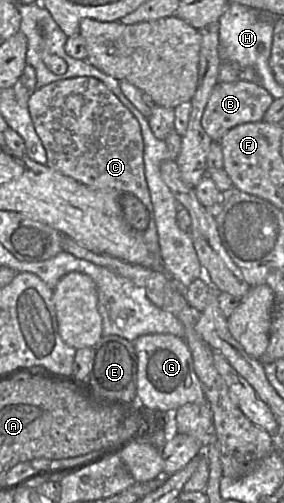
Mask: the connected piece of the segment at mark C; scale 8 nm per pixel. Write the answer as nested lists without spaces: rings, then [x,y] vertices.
[[[88,76],[51,82],[37,89],[29,97],[27,105],[35,131],[46,152],[46,166],[108,194],[116,206],[116,217],[121,227],[141,240],[153,256],[153,266],[149,268],[163,271],[154,210],[144,173],[143,138],[140,125],[132,113],[103,82]]]

